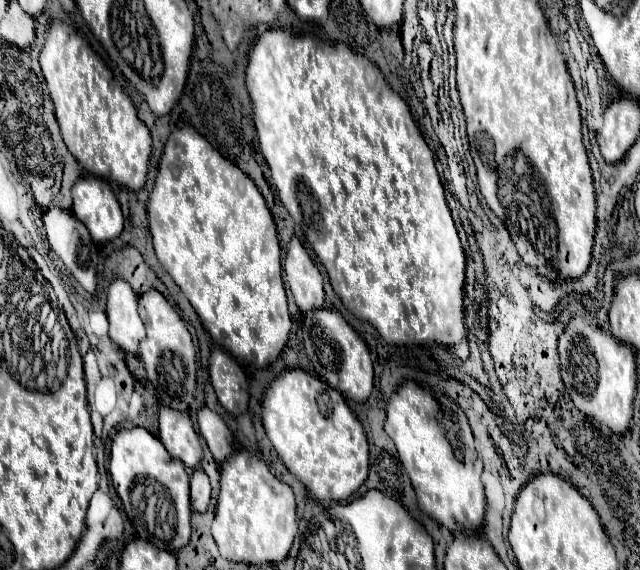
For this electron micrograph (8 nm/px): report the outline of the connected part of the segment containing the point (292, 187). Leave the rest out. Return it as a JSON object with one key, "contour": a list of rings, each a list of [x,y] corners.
{"contour":[[[272,28],[266,30],[254,44],[254,48],[248,52],[248,68],[246,68],[246,88],[252,102],[252,120],[258,134],[260,150],[270,166],[272,180],[276,184],[278,196],[284,202],[286,210],[294,218],[296,224],[306,234],[306,240],[312,244],[314,252],[318,254],[320,262],[324,264],[330,284],[334,292],[340,296],[342,304],[358,318],[370,322],[376,326],[380,336],[388,344],[428,344],[436,342],[442,346],[448,346],[454,350],[454,354],[460,360],[468,358],[468,344],[466,344],[466,326],[464,326],[464,270],[466,270],[466,258],[464,250],[460,248],[460,238],[454,228],[452,214],[446,204],[444,188],[440,182],[440,176],[434,166],[432,152],[428,144],[424,142],[420,130],[416,128],[412,114],[406,106],[406,102],[390,88],[386,82],[382,70],[368,60],[366,56],[354,54],[350,46],[346,44],[334,44],[330,40],[320,38],[302,38],[296,36],[292,30]]]}

